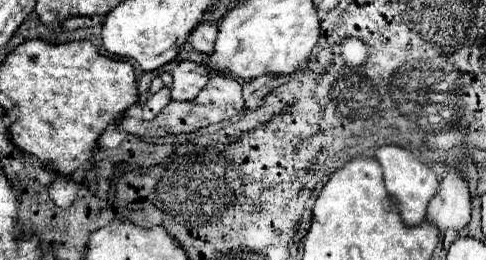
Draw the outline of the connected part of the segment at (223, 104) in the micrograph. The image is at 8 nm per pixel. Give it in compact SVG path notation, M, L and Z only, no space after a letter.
M214 76L208 80L208 84L202 88L202 92L190 100L190 102L170 102L154 120L146 122L146 120L136 120L130 116L124 116L118 122L118 130L124 130L128 134L134 136L144 136L144 138L158 138L158 136L166 136L166 134L180 134L180 132L196 132L200 128L206 128L208 124L216 124L222 120L232 118L234 114L238 114L244 106L242 100L242 86L230 78L230 76Z

